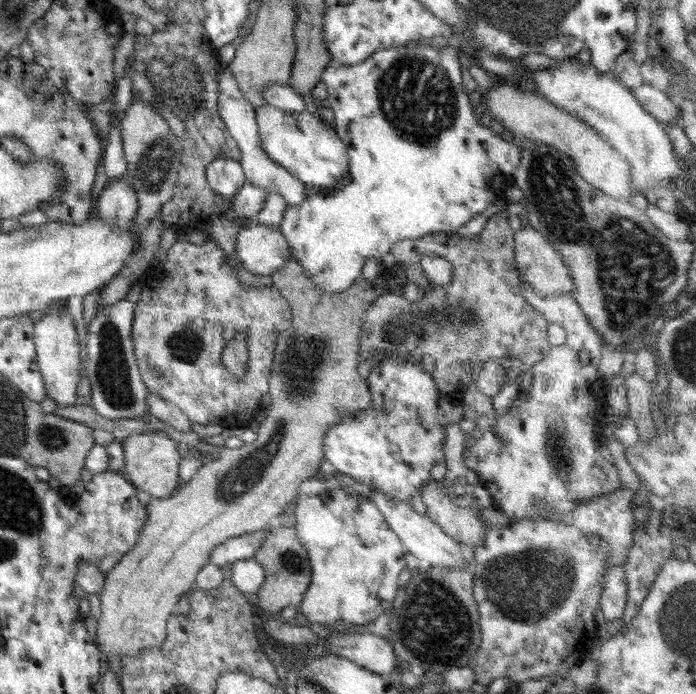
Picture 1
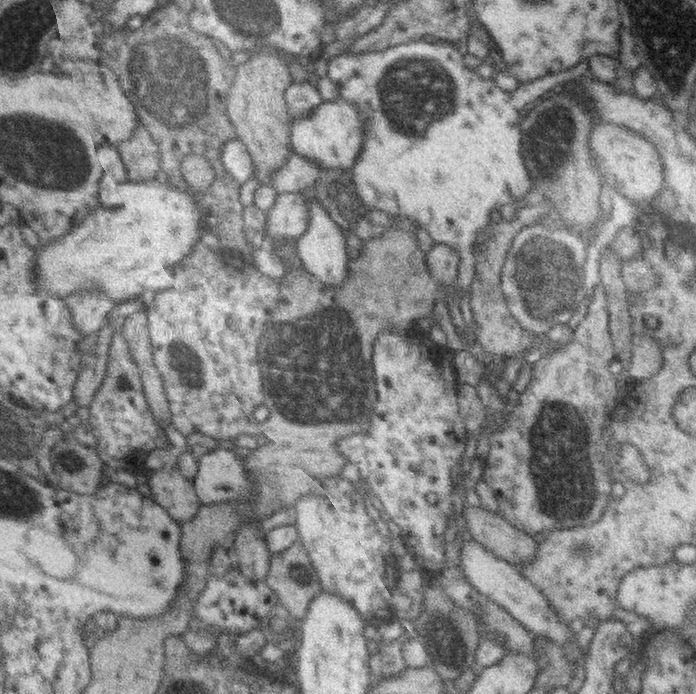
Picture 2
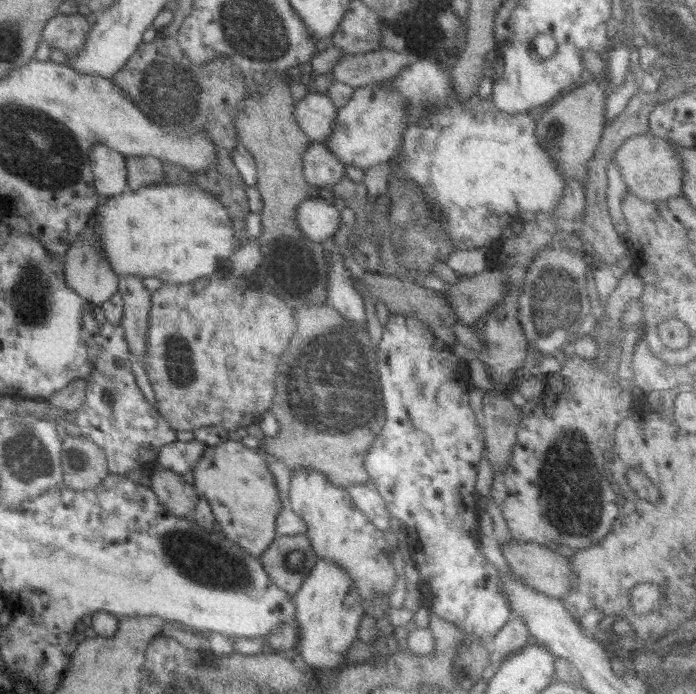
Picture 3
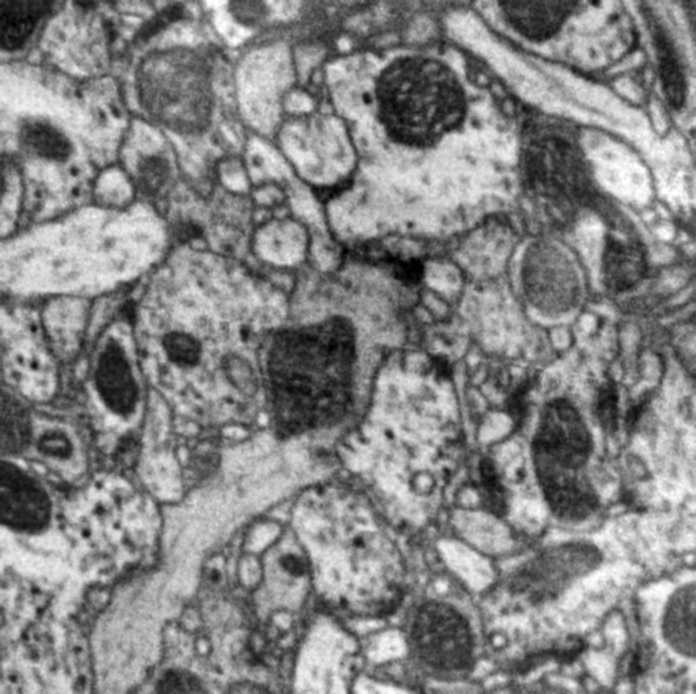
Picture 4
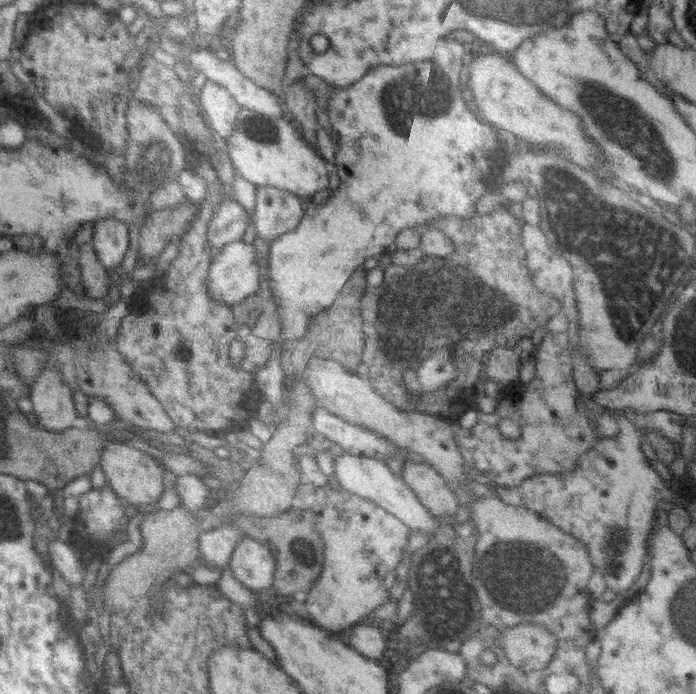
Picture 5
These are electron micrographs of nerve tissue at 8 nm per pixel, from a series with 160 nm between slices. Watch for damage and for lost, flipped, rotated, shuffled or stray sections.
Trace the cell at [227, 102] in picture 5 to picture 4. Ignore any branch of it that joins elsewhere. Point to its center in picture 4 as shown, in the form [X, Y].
[264, 164]

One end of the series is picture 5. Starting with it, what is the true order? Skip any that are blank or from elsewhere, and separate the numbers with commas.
5, 1, 4, 2, 3

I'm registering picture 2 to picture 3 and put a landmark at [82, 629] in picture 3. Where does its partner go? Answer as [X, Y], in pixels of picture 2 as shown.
[88, 639]

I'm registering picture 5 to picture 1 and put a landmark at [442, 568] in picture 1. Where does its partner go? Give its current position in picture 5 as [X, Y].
[448, 557]

